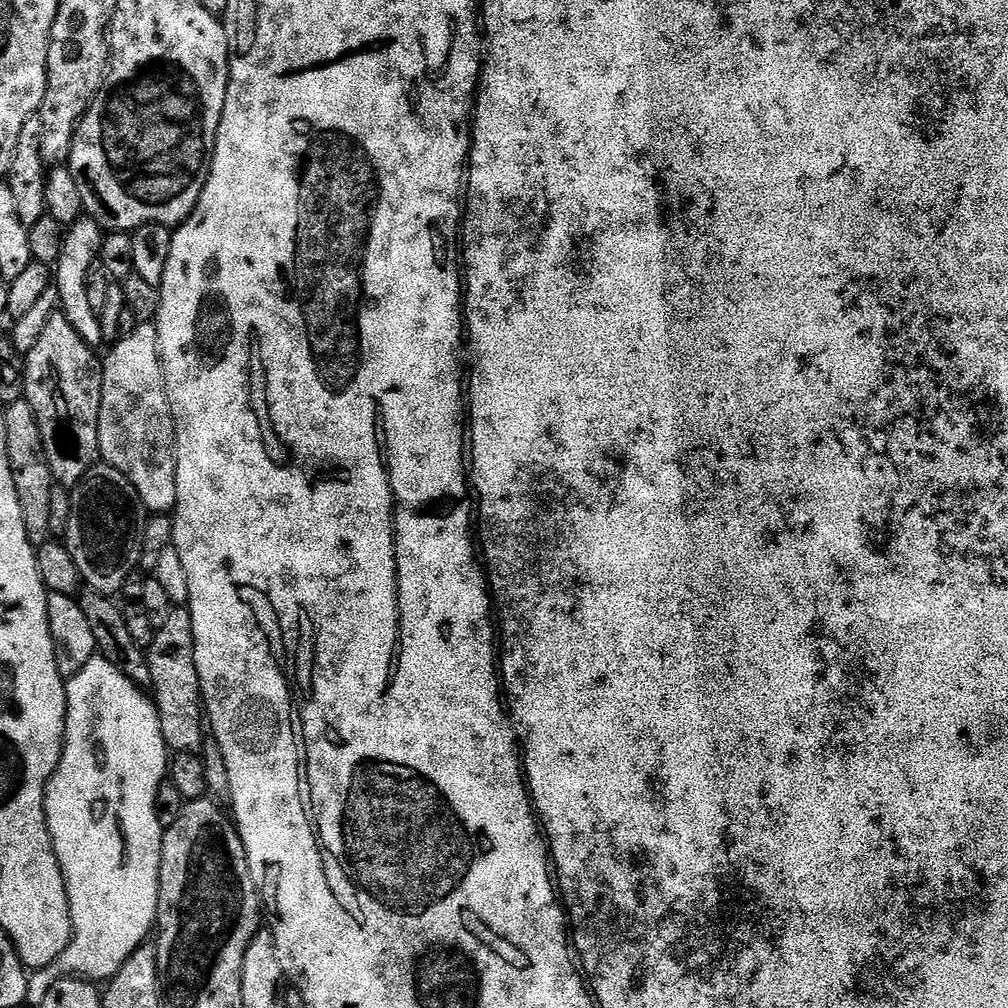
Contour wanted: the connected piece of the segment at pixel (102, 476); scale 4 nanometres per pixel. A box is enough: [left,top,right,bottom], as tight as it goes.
[66,462,142,597]

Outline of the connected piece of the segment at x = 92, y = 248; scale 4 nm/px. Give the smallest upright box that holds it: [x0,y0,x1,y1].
[54,218,105,346]

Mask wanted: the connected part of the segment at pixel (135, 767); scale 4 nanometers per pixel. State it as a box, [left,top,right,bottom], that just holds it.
[44,654,170,982]

